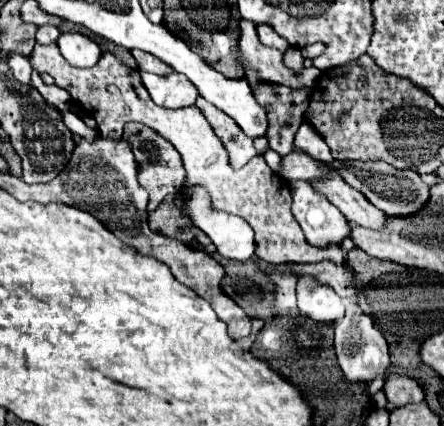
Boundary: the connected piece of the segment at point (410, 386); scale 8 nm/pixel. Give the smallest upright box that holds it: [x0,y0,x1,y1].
[385,373,425,407]

